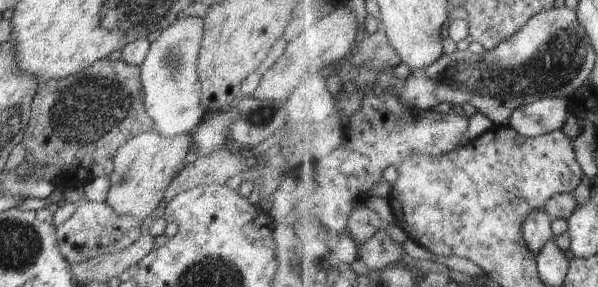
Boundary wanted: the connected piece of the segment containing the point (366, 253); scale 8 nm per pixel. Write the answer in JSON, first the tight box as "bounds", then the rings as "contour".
{"bounds":[360,227,405,271],"contour":[[[385,227],[380,230],[367,244],[360,247],[360,259],[367,264],[371,271],[383,271],[390,265],[397,265],[402,263],[402,252],[405,249],[402,244],[395,243],[387,233],[385,233]]]}

